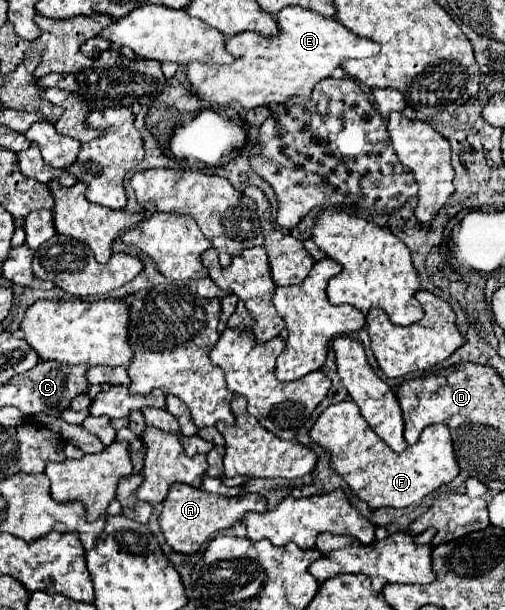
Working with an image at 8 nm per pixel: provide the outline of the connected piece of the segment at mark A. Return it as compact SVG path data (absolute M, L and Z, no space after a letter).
M175 483L175 485L171 485L167 499L163 501L163 513L161 513L159 523L161 523L161 531L167 539L167 543L177 553L195 555L199 551L199 547L203 545L203 541L207 541L217 531L233 527L237 521L241 521L245 517L247 511L265 513L267 511L265 497L257 495L257 493L245 493L239 499L225 499L225 503L223 501L219 503L219 495L213 495L213 493L183 485L183 483Z

